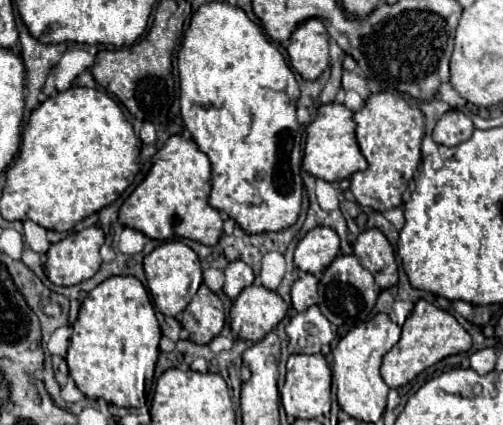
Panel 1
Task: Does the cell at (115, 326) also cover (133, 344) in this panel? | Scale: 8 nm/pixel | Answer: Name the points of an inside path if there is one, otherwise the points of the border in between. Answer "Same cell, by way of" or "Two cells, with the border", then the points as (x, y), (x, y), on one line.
Same cell, by way of (127, 335)

